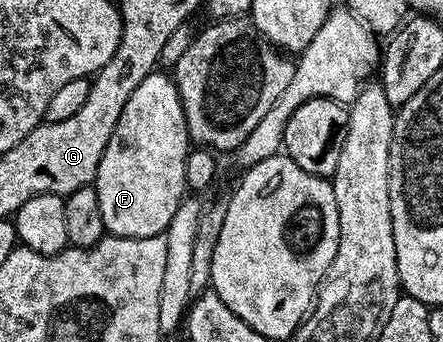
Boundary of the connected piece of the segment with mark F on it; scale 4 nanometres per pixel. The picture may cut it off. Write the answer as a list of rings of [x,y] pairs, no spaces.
[[[162,70],[149,72],[144,82],[140,82],[140,86],[132,90],[132,98],[124,102],[124,110],[120,110],[120,122],[116,122],[112,138],[108,138],[108,146],[94,175],[93,187],[96,198],[100,198],[100,215],[104,218],[104,226],[109,235],[120,238],[152,238],[165,233],[166,227],[172,222],[172,214],[176,214],[188,192],[184,162],[191,147],[184,106],[178,87],[174,85],[173,75]]]

